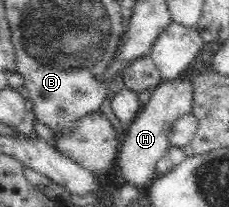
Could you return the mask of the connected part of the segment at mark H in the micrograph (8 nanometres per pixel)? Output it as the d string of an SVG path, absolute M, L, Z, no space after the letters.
M185 73L175 79L163 80L151 93L149 103L140 109L139 114L128 126L125 126L125 132L116 153L116 161L127 184L147 191L148 185L156 177L156 163L171 146L167 134L171 125L179 117L192 113L193 77L192 74Z

